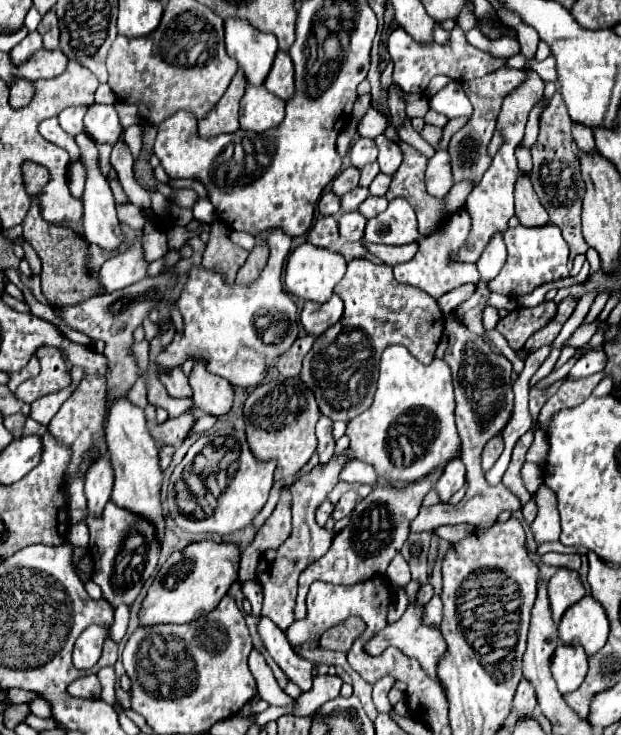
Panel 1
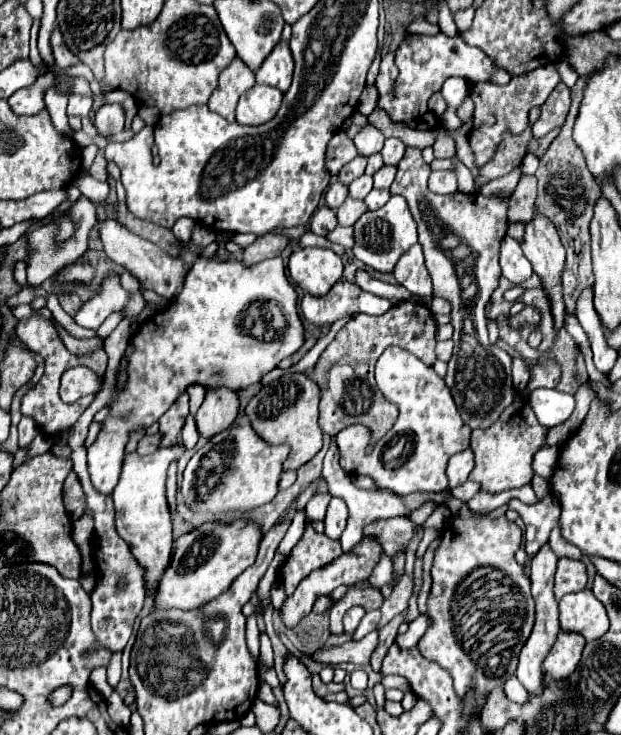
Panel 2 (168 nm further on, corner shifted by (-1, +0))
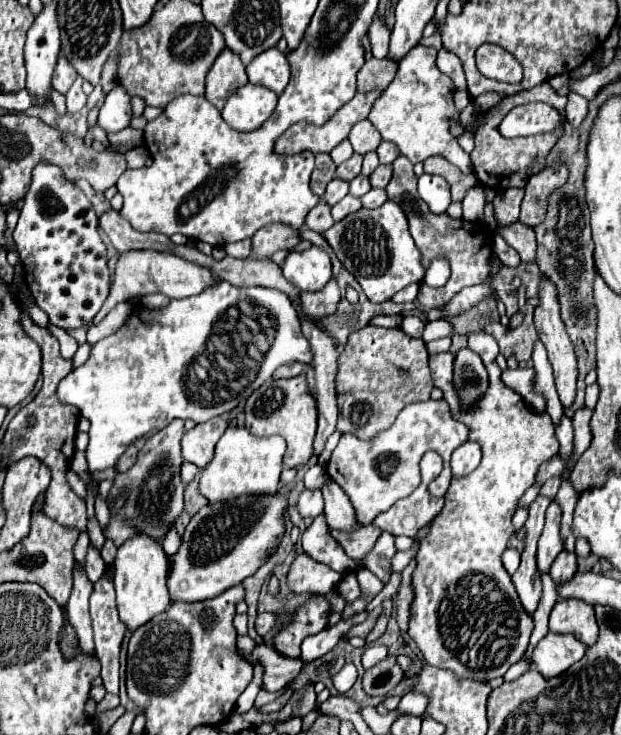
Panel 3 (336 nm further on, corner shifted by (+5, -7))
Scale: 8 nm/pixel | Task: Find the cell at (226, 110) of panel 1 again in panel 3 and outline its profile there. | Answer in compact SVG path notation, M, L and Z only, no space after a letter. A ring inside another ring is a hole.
M224 48L206 76L206 100L222 110L226 100L236 92L236 88L242 88L244 84L248 84L244 64L234 52Z

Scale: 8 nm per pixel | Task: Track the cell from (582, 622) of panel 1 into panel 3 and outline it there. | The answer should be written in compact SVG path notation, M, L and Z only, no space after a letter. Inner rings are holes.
M562 598L550 612L550 630L554 634L574 634L580 642L592 646L598 640L594 608L574 598Z

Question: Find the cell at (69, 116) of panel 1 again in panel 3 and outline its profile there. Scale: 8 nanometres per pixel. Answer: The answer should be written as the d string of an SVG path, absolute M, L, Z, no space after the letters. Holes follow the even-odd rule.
M78 76L66 94L66 106L68 106L68 112L74 114L74 112L80 112L84 108L84 104L86 104L86 94L82 90L82 78Z

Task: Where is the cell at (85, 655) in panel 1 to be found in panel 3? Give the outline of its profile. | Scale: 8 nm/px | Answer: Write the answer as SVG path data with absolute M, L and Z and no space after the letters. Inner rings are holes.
M108 564L100 580L94 584L94 592L90 596L90 618L92 618L92 630L94 630L94 644L96 644L96 656L102 664L102 680L110 694L118 694L118 656L120 656L120 644L126 634L126 624L118 616L116 606L116 594L114 594L114 564Z

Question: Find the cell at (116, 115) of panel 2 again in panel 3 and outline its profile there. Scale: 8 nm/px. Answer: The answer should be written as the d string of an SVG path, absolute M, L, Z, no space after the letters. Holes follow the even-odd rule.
M114 86L110 94L106 96L104 106L100 108L98 114L98 126L106 132L120 132L130 124L132 118L132 106L130 106L130 96L122 92L122 86Z

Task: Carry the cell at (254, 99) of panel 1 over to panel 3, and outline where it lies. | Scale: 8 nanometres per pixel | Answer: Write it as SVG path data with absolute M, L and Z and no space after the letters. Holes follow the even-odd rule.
M248 82L228 98L222 110L222 118L234 130L252 132L272 116L276 100L278 96L272 90Z

